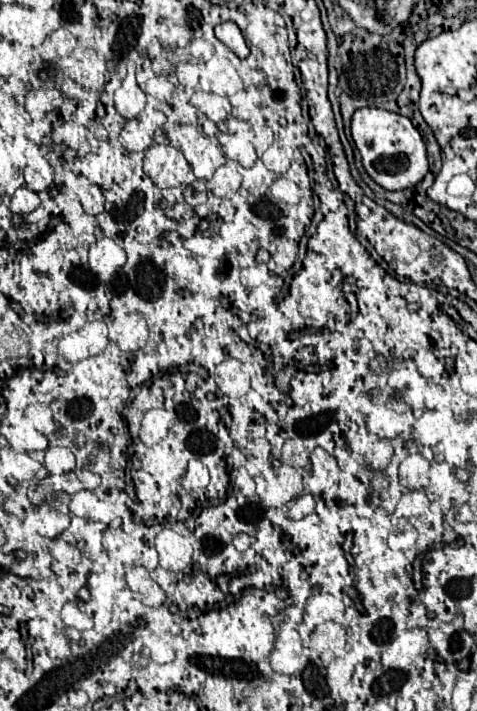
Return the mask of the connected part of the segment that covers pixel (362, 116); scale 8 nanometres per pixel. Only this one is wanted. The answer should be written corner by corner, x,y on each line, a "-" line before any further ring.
365,107
357,109
351,119
351,135
355,147
361,153
361,161
369,177
387,191
401,191
417,185
425,173
429,171
427,155
425,155
425,141
413,123
393,111

